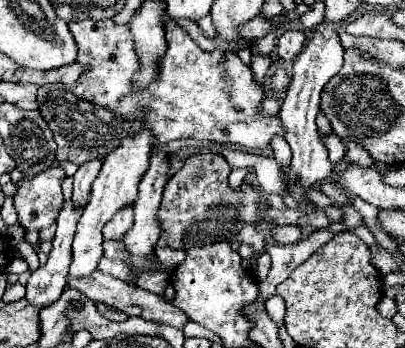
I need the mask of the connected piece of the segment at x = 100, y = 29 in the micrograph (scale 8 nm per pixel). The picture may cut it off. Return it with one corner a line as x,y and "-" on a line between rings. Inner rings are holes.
165,18
165,32
169,50
161,62
159,78
143,92
131,90
131,78
137,70
137,54
133,50
133,36
129,34
129,26
117,26
111,20
85,20
85,22
69,22
69,30
73,32
73,38
81,50
81,58
77,60
83,66
89,66
85,72
85,78
79,78
73,86
41,86
39,88
39,112
49,122
49,128
53,130
55,142
57,142
57,160
69,160
75,164
83,164
89,158
105,158
117,142
133,130
139,130
145,122
151,124
153,136
157,142
165,144
171,140
181,138
193,138
197,142
217,142
217,144
237,144
247,150
263,150
271,146
271,140
275,136
283,136
285,128
281,124
279,116
267,116
261,114
261,104
265,100
267,86
259,84
255,80
253,70
241,62
241,58
235,52
223,52
213,50
205,52
201,50
187,32
177,26
177,22
171,22
171,18
-
53,88
59,88
57,96
53,94

